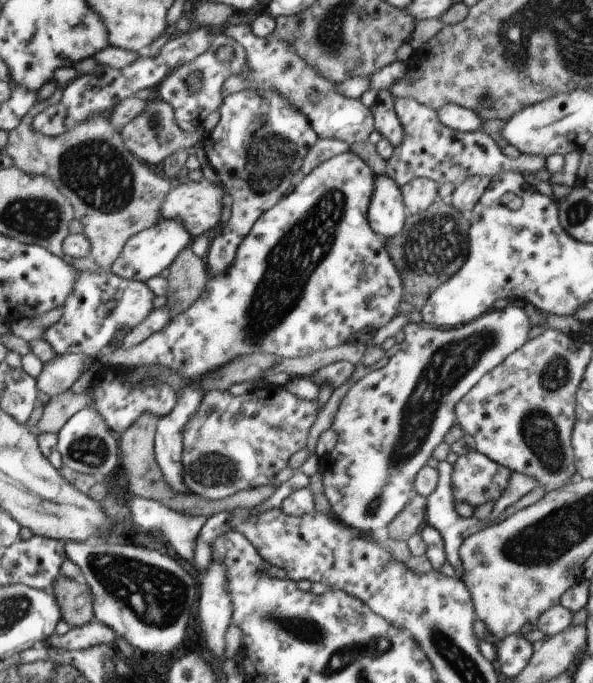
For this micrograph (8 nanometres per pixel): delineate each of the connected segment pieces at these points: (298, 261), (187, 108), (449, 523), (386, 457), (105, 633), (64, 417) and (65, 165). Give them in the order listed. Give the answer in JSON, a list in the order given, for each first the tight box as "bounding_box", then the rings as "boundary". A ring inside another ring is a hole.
[{"bounding_box":[99,150,402,492],"boundary":[[[348,150],[345,153],[332,156],[332,158],[325,160],[322,164],[316,166],[314,170],[311,170],[308,176],[305,176],[295,187],[292,187],[278,201],[276,206],[262,213],[262,216],[254,223],[253,229],[238,245],[236,258],[230,264],[230,268],[226,272],[222,272],[222,276],[210,276],[208,282],[206,282],[206,286],[204,286],[204,290],[202,290],[202,294],[200,294],[198,300],[190,308],[187,308],[184,312],[180,312],[178,316],[174,316],[160,332],[154,332],[142,344],[138,344],[138,346],[134,346],[129,350],[122,349],[122,347],[113,351],[104,350],[99,355],[99,364],[104,366],[104,368],[106,366],[123,366],[125,369],[134,366],[162,364],[162,366],[174,368],[178,372],[178,376],[180,376],[180,390],[178,390],[177,394],[178,401],[176,401],[174,410],[168,416],[160,417],[154,446],[156,464],[160,467],[162,478],[166,480],[166,484],[170,486],[172,492],[190,492],[186,488],[186,484],[182,482],[183,430],[186,424],[188,424],[190,416],[194,416],[194,412],[198,412],[198,406],[200,406],[202,396],[205,394],[202,386],[196,382],[197,379],[202,379],[204,376],[210,375],[210,372],[226,366],[226,364],[229,364],[234,358],[238,358],[238,356],[252,355],[253,353],[268,353],[277,354],[279,357],[284,358],[298,358],[300,356],[314,354],[314,352],[322,352],[323,350],[328,350],[328,348],[342,346],[342,344],[348,342],[350,336],[356,335],[358,332],[364,330],[364,328],[379,329],[396,317],[396,312],[398,312],[402,303],[402,279],[401,276],[398,276],[394,261],[390,258],[390,252],[386,252],[385,242],[368,224],[366,212],[368,212],[368,206],[370,206],[372,194],[374,194],[374,172],[359,155],[355,155],[355,153]]]},{"bounding_box":[158,33,248,132],"boundary":[[[215,33],[212,44],[210,44],[208,50],[204,50],[196,60],[179,66],[164,77],[164,80],[158,85],[159,96],[174,109],[176,124],[180,126],[182,132],[200,131],[208,115],[218,110],[223,103],[222,86],[224,86],[224,82],[226,82],[230,76],[242,74],[242,72],[246,72],[246,70],[248,70],[248,62],[246,62],[244,47],[239,42],[236,42],[236,40],[229,39],[226,34]],[[220,46],[232,46],[232,48],[234,48],[234,58],[228,60],[228,62],[220,62],[220,60],[216,58],[216,50],[218,50]],[[196,72],[202,74],[202,86],[200,86],[198,90],[190,90],[190,86],[186,84],[186,78],[188,78],[190,74],[196,74]]]},{"bounding_box":[426,460,486,576],"boundary":[[[446,460],[439,461],[439,477],[434,492],[426,498],[426,521],[440,532],[448,562],[459,576],[462,572],[459,548],[465,538],[486,527],[486,522],[475,517],[463,518],[454,508],[451,474],[453,466]]]},{"bounding_box":[322,305,532,535],"boundary":[[[506,305],[503,309],[492,309],[485,312],[482,316],[475,318],[468,324],[456,328],[438,328],[430,327],[426,324],[406,323],[401,329],[404,334],[404,340],[400,344],[398,352],[394,356],[390,357],[390,360],[386,366],[379,370],[372,370],[365,374],[363,378],[358,380],[348,390],[347,395],[341,401],[341,404],[337,410],[332,430],[338,434],[338,440],[334,449],[329,452],[330,455],[330,469],[322,474],[324,494],[326,498],[329,498],[331,510],[334,516],[349,527],[358,529],[360,532],[373,532],[377,535],[384,534],[388,528],[388,524],[404,510],[406,503],[411,499],[414,493],[414,481],[420,469],[426,465],[426,462],[430,460],[430,456],[433,456],[434,449],[444,440],[446,433],[456,423],[456,404],[462,400],[467,392],[470,392],[470,388],[474,388],[475,384],[478,384],[478,380],[482,378],[487,372],[490,372],[493,368],[496,368],[506,356],[510,356],[512,352],[518,350],[528,340],[528,334],[532,330],[532,322],[530,318],[526,316],[523,308],[518,308],[514,305]]]},{"bounding_box":[43,620,117,650],"boundary":[[[90,620],[88,624],[82,626],[71,627],[66,634],[60,636],[52,635],[43,645],[49,650],[56,648],[59,650],[87,649],[101,644],[113,645],[117,639],[114,630],[108,628],[106,624],[95,620]]]},{"bounding_box":[37,391,94,433],"boundary":[[[70,391],[50,397],[50,402],[43,406],[42,418],[37,424],[40,433],[60,432],[64,424],[83,408],[94,406],[92,394],[72,394]]]},{"bounding_box":[3,84,171,270],"boundary":[[[58,84],[54,94],[48,100],[42,100],[32,105],[28,114],[22,118],[22,122],[16,128],[8,131],[8,144],[3,151],[12,159],[16,168],[22,169],[32,176],[46,176],[58,186],[58,190],[70,200],[76,220],[80,220],[84,226],[83,234],[90,242],[90,258],[102,269],[111,270],[114,260],[120,256],[120,252],[132,236],[162,220],[160,206],[171,191],[170,179],[168,176],[163,177],[152,172],[146,163],[138,160],[126,148],[121,132],[118,132],[110,124],[109,114],[94,114],[86,122],[68,130],[66,134],[55,137],[36,132],[32,128],[32,120],[48,106],[60,102],[64,87]]]}]

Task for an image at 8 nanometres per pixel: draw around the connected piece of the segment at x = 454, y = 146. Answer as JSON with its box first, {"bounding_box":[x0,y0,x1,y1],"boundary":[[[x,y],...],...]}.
{"bounding_box":[386,98,546,187],"boundary":[[[395,98],[395,111],[402,123],[404,140],[393,148],[392,158],[387,160],[386,172],[401,187],[418,177],[432,179],[440,186],[452,182],[455,187],[474,175],[496,176],[500,172],[528,172],[536,175],[546,165],[542,156],[520,153],[516,159],[504,155],[494,140],[494,136],[482,131],[464,132],[448,128],[442,124],[435,110],[420,104],[412,98]]]}

